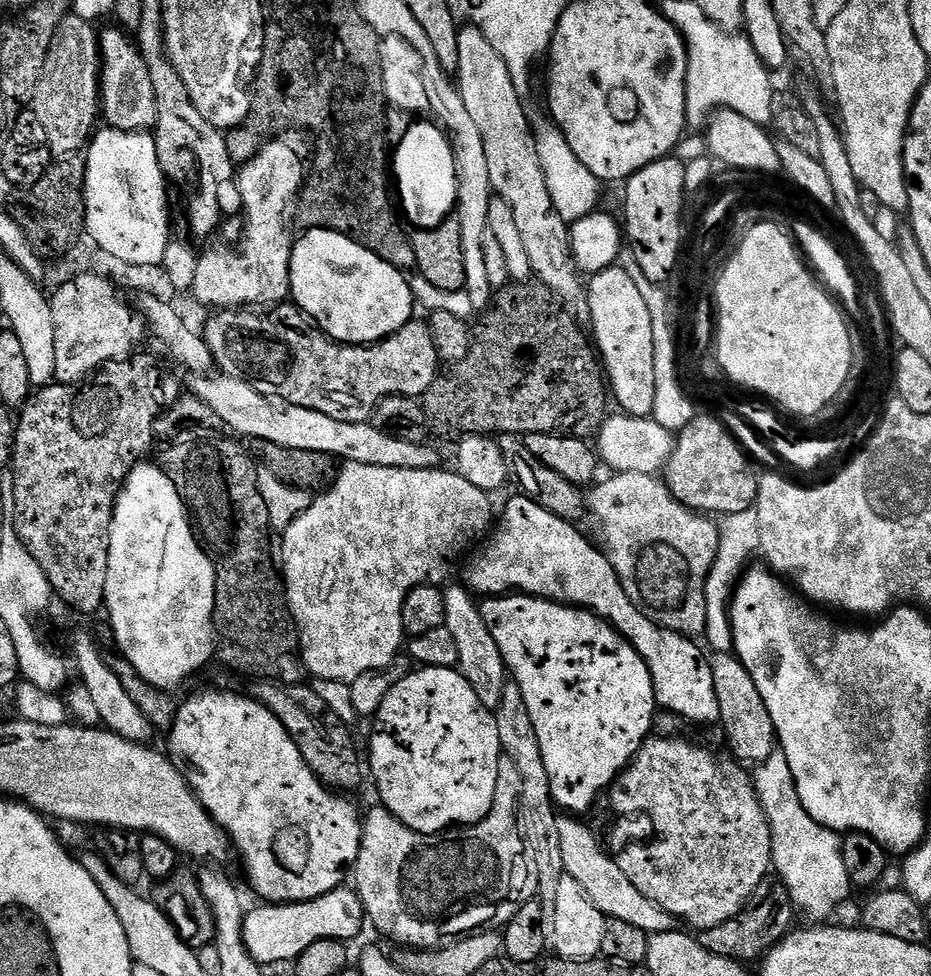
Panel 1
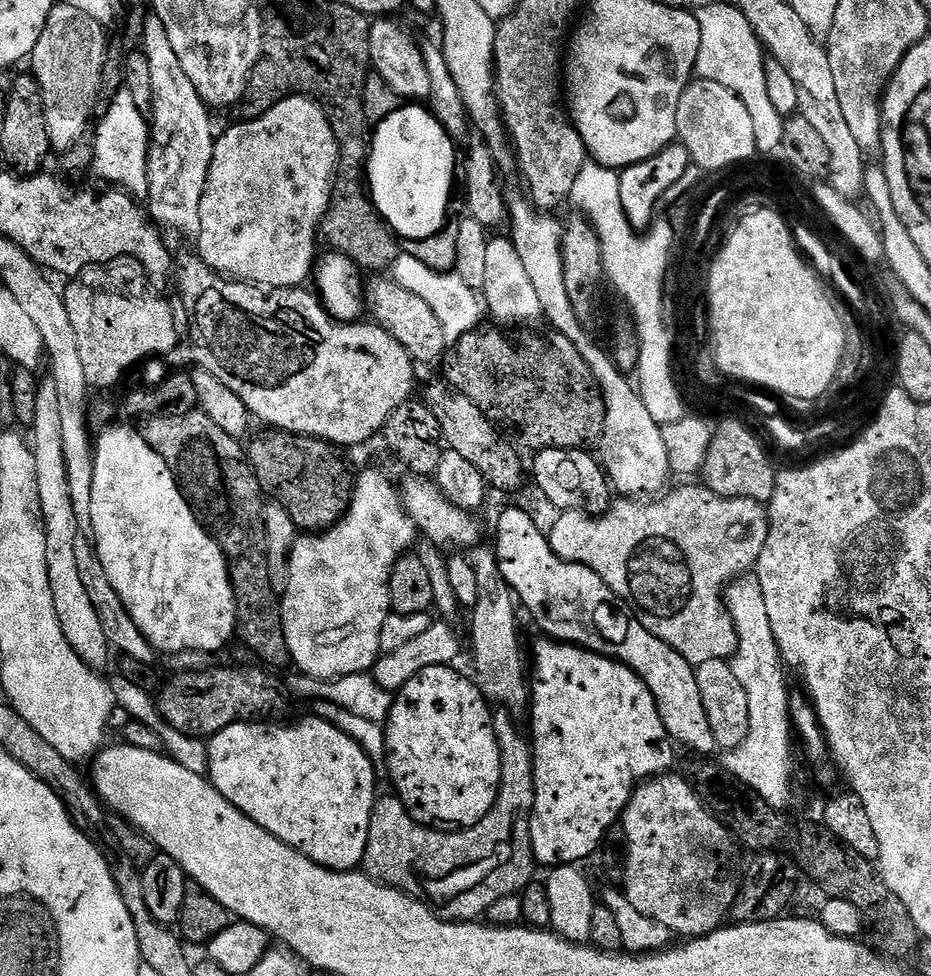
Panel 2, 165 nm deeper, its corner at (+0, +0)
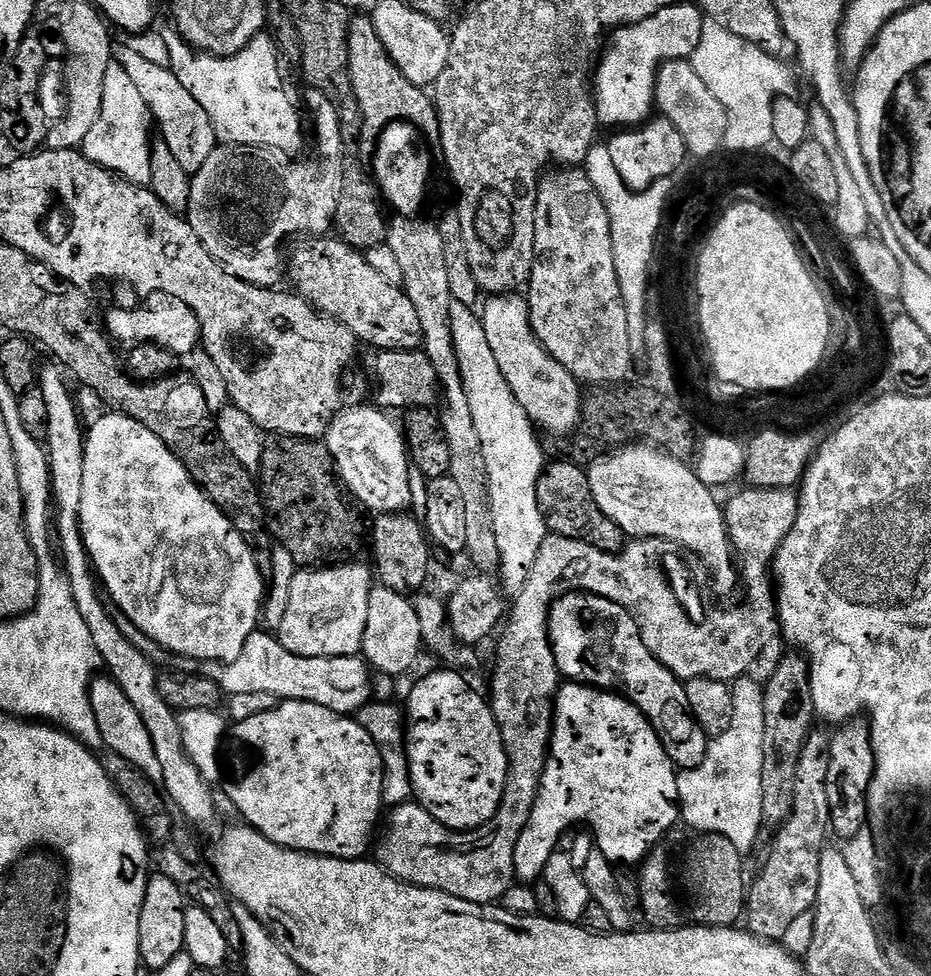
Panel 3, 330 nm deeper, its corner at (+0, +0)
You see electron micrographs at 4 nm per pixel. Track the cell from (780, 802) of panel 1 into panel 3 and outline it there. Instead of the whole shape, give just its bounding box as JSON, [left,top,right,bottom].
[678,678,766,849]

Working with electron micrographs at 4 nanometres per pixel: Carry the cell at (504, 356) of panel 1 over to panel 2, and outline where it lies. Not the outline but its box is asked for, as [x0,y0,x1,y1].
[442,326,604,454]

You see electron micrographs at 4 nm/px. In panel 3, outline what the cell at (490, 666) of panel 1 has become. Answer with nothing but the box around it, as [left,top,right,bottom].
[324,406,411,514]

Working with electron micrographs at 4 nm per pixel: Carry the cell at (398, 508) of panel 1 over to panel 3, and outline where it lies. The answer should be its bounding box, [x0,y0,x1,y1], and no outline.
[278,562,374,658]

